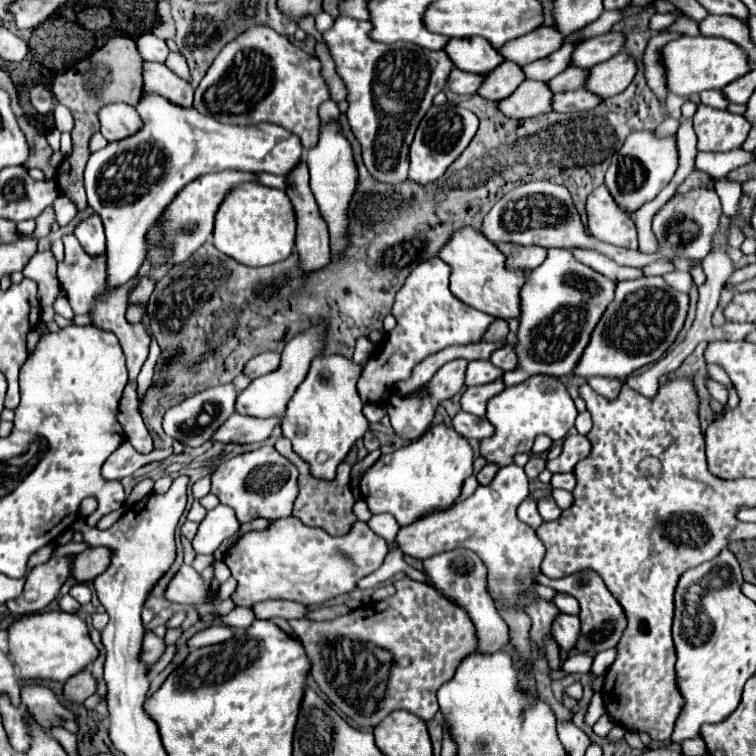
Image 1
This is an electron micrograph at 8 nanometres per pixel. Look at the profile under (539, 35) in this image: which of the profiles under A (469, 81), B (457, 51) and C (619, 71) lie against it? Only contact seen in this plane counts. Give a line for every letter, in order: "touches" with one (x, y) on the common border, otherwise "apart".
A: apart
B: touches (501, 54)
C: apart

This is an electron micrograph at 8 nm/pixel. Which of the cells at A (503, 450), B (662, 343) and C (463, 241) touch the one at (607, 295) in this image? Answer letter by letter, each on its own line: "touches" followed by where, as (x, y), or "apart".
A: touches (532, 375)
B: touches (594, 329)
C: touches (520, 296)

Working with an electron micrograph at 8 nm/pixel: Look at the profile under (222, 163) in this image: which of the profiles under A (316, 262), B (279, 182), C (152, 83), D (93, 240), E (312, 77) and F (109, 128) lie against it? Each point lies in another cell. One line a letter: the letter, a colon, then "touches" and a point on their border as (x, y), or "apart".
A: touches (295, 168)
B: touches (272, 173)
C: touches (167, 100)
D: touches (104, 231)
E: touches (252, 124)
F: touches (134, 133)

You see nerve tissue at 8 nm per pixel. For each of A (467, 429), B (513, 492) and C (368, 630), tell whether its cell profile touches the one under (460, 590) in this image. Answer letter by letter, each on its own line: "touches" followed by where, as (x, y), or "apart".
A: apart
B: touches (481, 561)
C: touches (471, 621)

